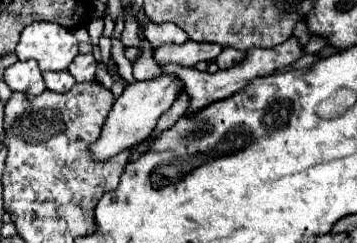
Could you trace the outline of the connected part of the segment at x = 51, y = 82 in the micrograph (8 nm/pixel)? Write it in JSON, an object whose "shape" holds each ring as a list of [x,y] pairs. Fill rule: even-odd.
{"shape":[[[46,71],[44,81],[46,81],[46,87],[56,93],[68,93],[76,83],[68,71]]]}

